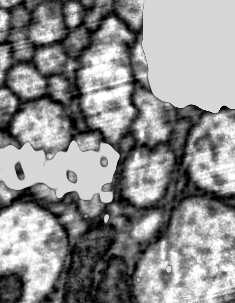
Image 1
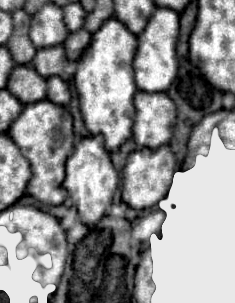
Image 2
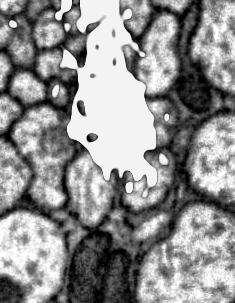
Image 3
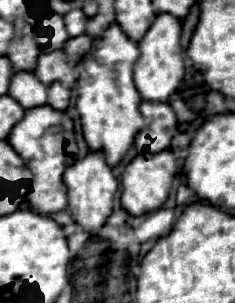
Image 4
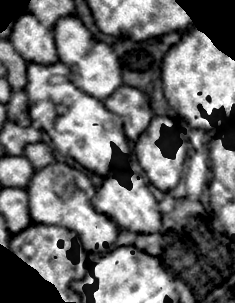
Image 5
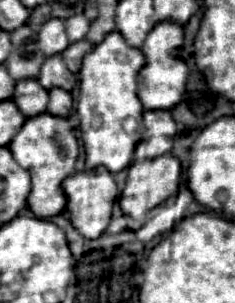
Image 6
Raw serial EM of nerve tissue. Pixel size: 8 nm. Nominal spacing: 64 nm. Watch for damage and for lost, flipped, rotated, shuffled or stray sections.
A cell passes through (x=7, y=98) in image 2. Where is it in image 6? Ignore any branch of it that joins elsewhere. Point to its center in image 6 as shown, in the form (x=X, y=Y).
(x=7, y=122)

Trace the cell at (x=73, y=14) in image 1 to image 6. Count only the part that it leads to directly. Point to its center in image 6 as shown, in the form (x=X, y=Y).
(x=77, y=27)

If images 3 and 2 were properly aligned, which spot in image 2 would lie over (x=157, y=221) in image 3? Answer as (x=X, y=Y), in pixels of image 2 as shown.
(x=157, y=221)

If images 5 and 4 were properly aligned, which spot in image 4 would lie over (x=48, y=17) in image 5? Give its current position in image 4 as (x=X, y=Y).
(x=161, y=7)

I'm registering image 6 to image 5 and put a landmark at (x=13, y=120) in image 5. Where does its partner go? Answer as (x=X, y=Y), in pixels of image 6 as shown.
(x=65, y=56)

